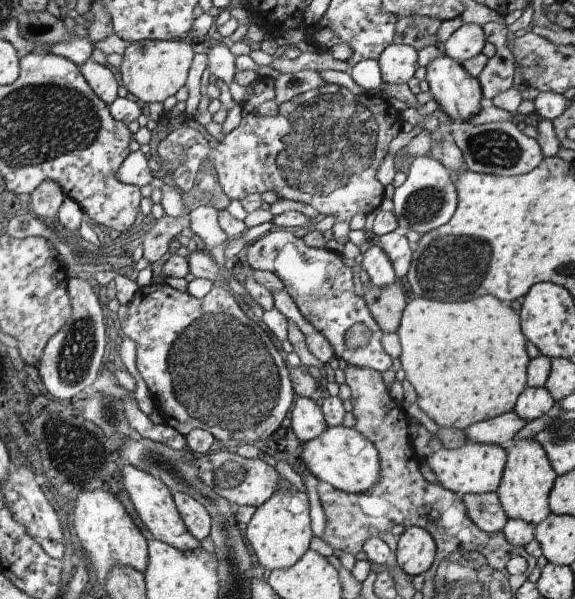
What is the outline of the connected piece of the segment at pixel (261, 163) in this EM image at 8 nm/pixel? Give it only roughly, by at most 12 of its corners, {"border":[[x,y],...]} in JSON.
{"border":[[256,81],[214,149],[179,127],[158,154],[182,193],[212,159],[229,199],[273,191],[335,215],[383,207],[403,131],[391,99]]}

